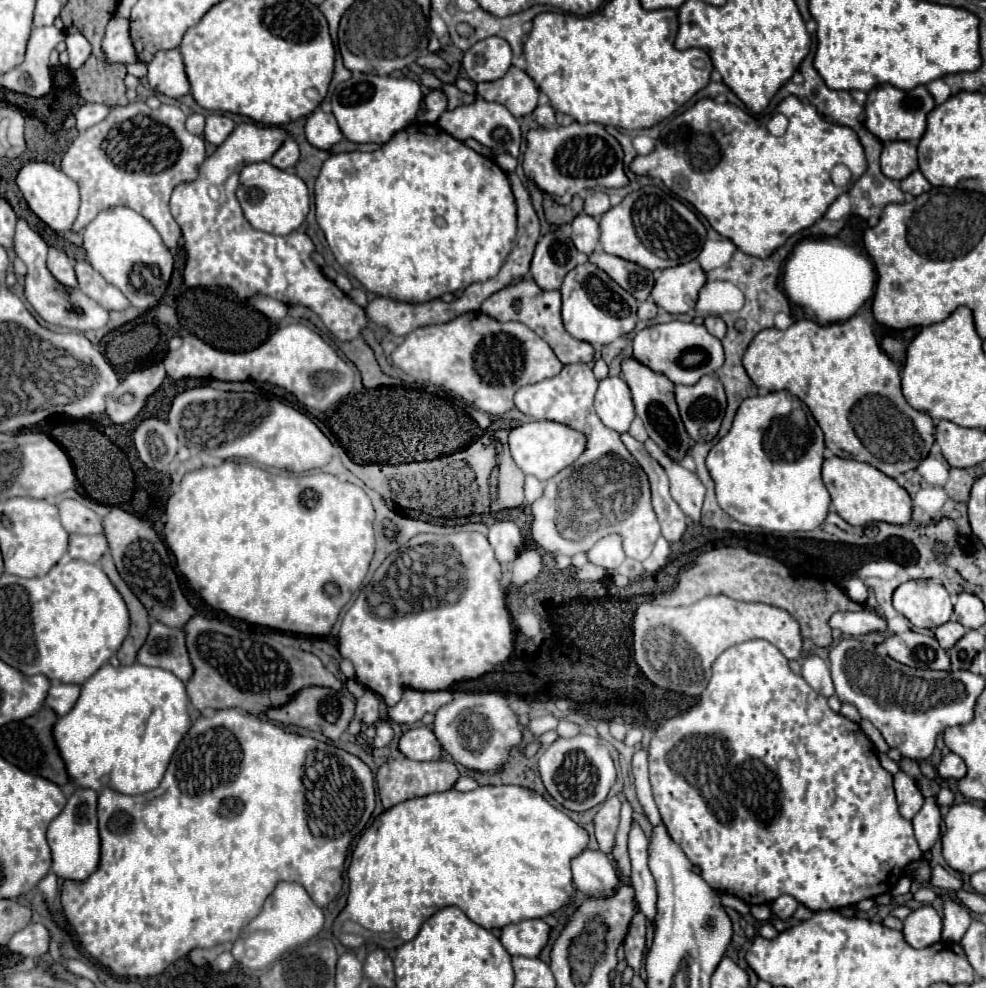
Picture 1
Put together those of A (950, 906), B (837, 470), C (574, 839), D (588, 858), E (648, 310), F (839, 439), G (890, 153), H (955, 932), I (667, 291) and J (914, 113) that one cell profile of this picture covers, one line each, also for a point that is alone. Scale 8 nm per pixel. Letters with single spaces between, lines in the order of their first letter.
A H
B
C
D
E
F
G
I
J

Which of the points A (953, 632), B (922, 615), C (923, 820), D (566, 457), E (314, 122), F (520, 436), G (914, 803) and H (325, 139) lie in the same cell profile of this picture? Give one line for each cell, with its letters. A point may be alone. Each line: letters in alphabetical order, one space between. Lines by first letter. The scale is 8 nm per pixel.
A
B
C
D F
E H
G

